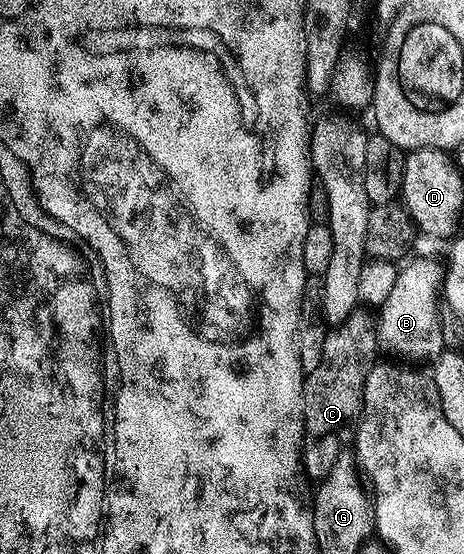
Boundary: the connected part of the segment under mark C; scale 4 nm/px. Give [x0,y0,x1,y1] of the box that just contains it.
[302,309,379,481]

